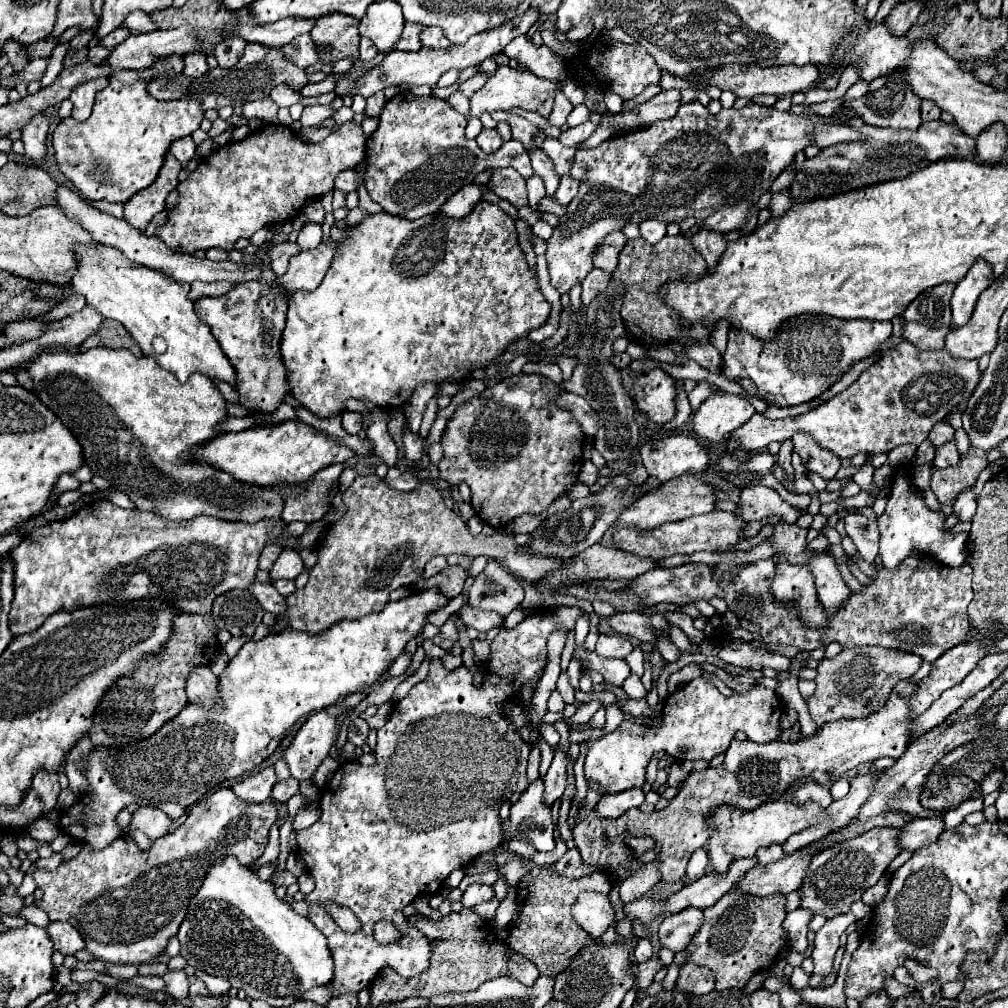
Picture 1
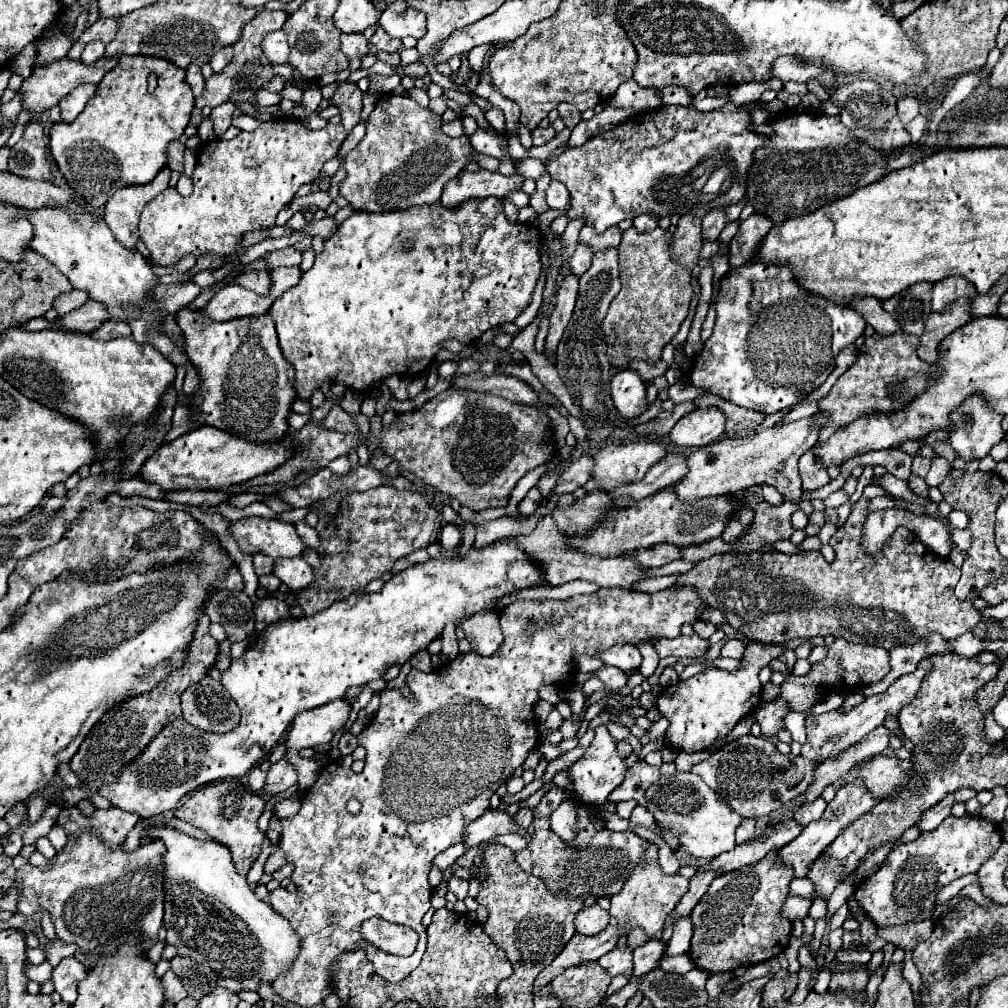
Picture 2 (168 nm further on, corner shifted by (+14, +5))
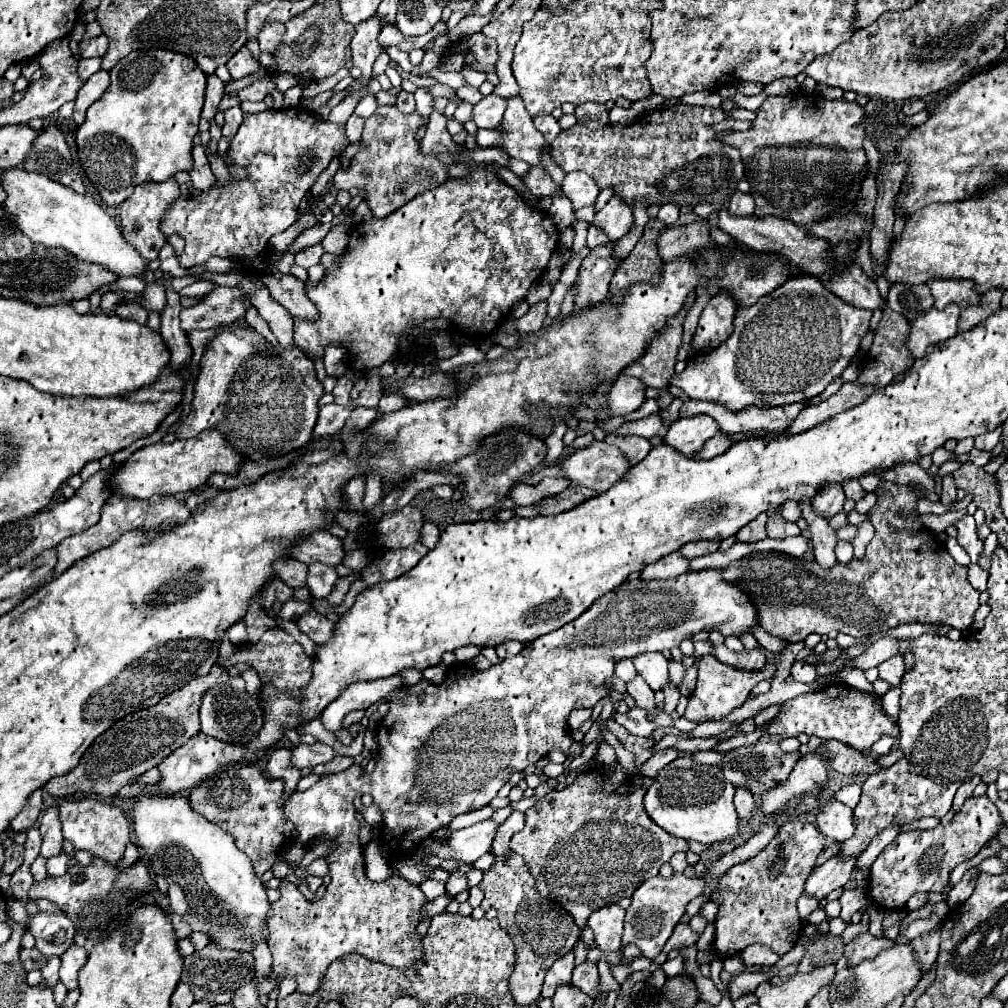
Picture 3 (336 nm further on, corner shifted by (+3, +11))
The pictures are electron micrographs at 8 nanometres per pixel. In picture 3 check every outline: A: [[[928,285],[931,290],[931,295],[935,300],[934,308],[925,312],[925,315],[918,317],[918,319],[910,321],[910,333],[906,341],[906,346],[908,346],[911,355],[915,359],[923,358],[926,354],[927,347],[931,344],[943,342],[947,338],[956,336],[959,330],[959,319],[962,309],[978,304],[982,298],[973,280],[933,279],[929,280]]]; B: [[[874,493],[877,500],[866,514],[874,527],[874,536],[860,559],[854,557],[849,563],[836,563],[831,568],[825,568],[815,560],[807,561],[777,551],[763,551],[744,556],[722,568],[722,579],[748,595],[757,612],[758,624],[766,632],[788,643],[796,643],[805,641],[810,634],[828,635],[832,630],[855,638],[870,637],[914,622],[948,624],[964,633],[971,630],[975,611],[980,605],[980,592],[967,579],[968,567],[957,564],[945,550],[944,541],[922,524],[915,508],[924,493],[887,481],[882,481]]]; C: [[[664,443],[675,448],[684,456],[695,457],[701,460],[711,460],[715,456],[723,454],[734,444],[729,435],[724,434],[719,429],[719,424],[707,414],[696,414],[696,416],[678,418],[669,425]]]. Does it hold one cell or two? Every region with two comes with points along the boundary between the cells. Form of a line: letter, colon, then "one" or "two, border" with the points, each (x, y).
A: two, border (934, 308), (940, 309), (952, 301), (962, 308)
B: one
C: two, border (719, 431), (709, 437), (694, 456)

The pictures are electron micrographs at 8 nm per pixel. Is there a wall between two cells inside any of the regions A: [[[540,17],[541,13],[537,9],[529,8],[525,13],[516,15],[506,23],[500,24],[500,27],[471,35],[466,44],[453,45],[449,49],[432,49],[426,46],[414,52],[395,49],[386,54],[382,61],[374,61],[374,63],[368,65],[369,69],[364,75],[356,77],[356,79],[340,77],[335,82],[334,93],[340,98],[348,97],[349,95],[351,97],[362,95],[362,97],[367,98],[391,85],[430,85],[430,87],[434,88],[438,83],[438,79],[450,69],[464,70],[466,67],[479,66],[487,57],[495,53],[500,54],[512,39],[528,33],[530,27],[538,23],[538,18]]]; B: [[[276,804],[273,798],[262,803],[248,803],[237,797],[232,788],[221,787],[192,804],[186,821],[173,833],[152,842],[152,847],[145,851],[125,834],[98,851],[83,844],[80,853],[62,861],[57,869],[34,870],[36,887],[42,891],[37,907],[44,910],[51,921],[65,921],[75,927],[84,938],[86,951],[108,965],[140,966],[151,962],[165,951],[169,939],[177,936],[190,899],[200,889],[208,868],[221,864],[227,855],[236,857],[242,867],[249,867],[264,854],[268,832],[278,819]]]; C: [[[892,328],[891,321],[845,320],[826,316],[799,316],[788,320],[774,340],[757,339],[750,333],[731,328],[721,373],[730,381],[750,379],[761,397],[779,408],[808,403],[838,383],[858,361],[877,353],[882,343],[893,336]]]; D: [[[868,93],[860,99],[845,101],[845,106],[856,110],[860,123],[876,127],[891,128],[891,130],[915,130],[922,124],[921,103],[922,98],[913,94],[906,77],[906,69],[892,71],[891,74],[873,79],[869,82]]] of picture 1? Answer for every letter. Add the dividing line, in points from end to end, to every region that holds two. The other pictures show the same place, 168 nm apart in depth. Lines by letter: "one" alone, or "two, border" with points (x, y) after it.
A: one
B: one
C: one
D: one

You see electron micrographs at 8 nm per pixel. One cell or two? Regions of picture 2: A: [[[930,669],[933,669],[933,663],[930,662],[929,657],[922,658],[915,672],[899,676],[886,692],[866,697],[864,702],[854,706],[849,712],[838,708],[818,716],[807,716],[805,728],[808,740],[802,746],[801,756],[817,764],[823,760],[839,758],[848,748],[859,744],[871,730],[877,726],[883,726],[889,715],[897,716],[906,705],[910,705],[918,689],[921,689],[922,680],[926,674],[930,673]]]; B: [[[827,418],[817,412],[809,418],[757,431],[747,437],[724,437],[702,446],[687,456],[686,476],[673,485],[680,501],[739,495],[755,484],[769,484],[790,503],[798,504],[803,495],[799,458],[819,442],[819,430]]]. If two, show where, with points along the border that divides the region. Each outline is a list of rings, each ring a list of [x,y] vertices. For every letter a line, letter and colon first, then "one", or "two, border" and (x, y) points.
A: one
B: one

